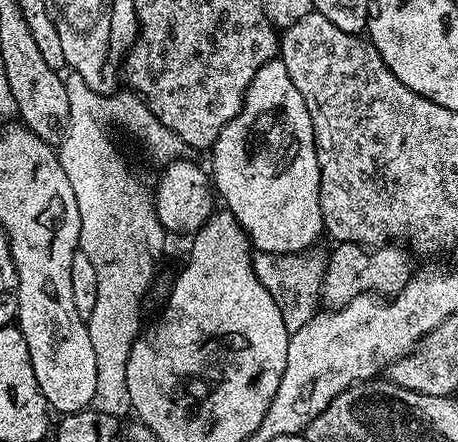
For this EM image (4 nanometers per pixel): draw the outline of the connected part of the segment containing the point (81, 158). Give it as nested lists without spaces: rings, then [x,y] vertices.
[[[73,74],[67,75],[65,82],[70,121],[56,151],[60,166],[64,166],[64,174],[72,185],[72,194],[76,194],[76,210],[80,212],[78,247],[88,254],[88,262],[96,269],[96,304],[86,320],[92,351],[96,353],[96,394],[92,407],[121,417],[122,412],[131,411],[128,354],[143,323],[142,299],[154,280],[154,267],[166,248],[168,233],[158,220],[151,189],[146,189],[126,169],[121,154],[114,150],[110,124],[119,124],[124,131],[131,132],[154,160],[181,160],[188,149],[179,136],[161,124],[137,94],[129,90],[113,94],[97,92],[86,85],[84,78]]]

